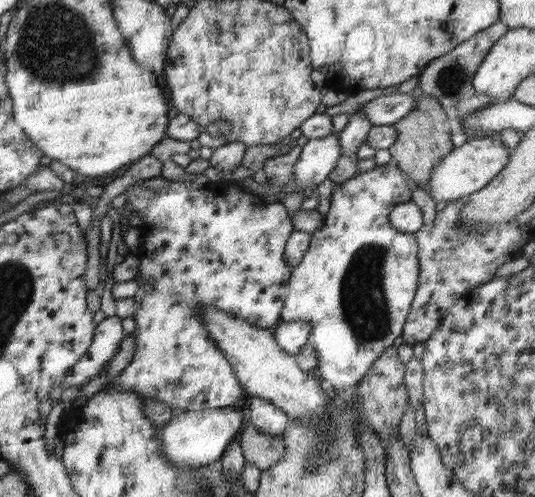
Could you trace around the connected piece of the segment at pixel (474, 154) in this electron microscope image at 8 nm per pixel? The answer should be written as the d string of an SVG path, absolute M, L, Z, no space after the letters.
M478 137L468 139L462 147L452 149L448 156L442 157L436 162L436 167L432 168L431 179L426 190L434 200L440 202L472 196L472 193L484 189L507 167L508 160L511 159L510 150L501 142L492 137Z

